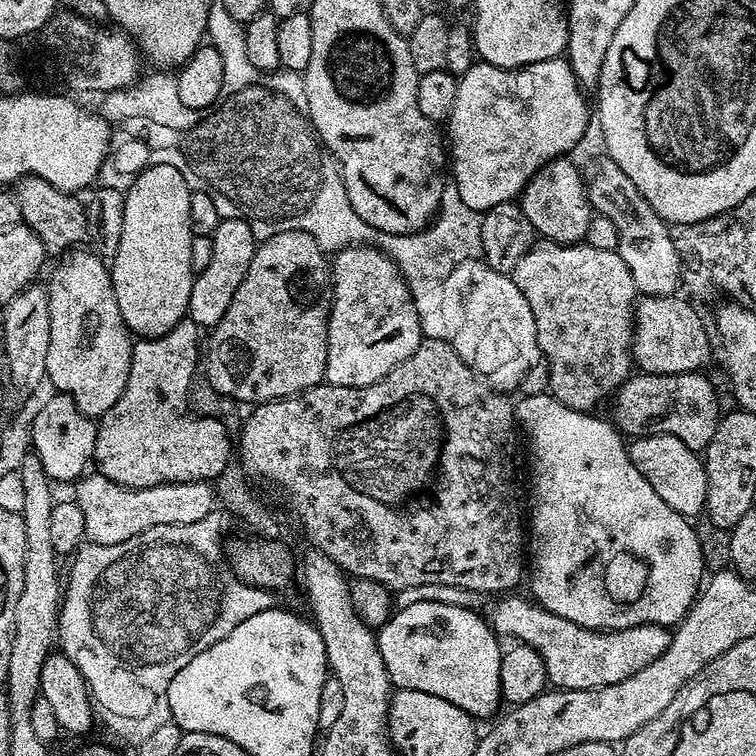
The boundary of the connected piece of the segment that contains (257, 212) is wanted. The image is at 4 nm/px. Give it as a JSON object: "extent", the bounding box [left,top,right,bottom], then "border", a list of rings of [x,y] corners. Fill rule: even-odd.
{"extent":[108,6,355,254],"border":[[[213,6],[210,10],[210,14],[208,15],[208,32],[210,33],[212,47],[218,50],[218,54],[222,54],[222,90],[218,90],[218,99],[210,107],[204,109],[202,115],[197,119],[201,120],[193,128],[188,128],[185,132],[168,132],[169,81],[167,84],[164,80],[147,80],[147,78],[144,78],[133,84],[131,88],[123,88],[117,92],[112,92],[112,100],[108,100],[108,108],[112,108],[112,118],[108,123],[114,135],[134,136],[136,134],[138,136],[138,144],[132,144],[130,142],[130,148],[128,148],[128,172],[134,177],[141,169],[149,168],[150,166],[158,166],[159,164],[174,166],[180,171],[182,178],[186,178],[189,188],[198,192],[209,192],[216,201],[224,202],[220,204],[221,217],[227,218],[237,215],[247,220],[249,224],[255,226],[257,229],[265,228],[265,233],[268,234],[285,232],[286,230],[302,230],[306,234],[310,234],[310,238],[314,238],[314,242],[318,242],[318,246],[325,254],[335,254],[342,248],[353,247],[352,214],[355,212],[354,206],[350,206],[350,198],[346,194],[346,186],[340,173],[339,164],[328,153],[327,148],[320,143],[320,137],[316,135],[316,129],[312,127],[312,121],[308,119],[308,113],[302,107],[301,101],[304,98],[303,75],[298,72],[285,72],[283,70],[264,72],[258,66],[254,66],[254,62],[250,62],[250,58],[246,58],[244,24],[239,20],[230,18],[229,12],[222,7]],[[300,144],[308,144],[309,150],[312,151],[312,156],[300,156]]]}

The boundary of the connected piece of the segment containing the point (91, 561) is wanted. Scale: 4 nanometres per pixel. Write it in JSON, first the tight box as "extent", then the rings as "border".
{"extent":[58,522,274,742],"border":[[[194,522],[154,526],[150,530],[142,530],[142,534],[138,534],[126,542],[118,542],[114,546],[84,542],[71,557],[71,560],[73,559],[72,569],[68,572],[68,582],[66,578],[66,587],[62,592],[58,644],[64,655],[70,658],[70,662],[74,662],[74,666],[78,666],[82,678],[86,678],[88,691],[92,694],[93,705],[99,711],[100,708],[104,711],[105,722],[118,735],[129,736],[132,742],[138,742],[142,738],[148,737],[153,730],[158,730],[158,726],[171,721],[172,715],[170,714],[170,702],[168,701],[170,682],[174,678],[174,674],[178,674],[178,670],[182,670],[182,666],[186,666],[186,662],[190,662],[190,658],[202,654],[202,650],[206,650],[210,646],[214,646],[214,642],[226,638],[226,634],[230,634],[230,630],[234,630],[234,626],[246,622],[246,618],[254,618],[254,614],[273,607],[274,604],[274,600],[272,600],[273,593],[269,589],[256,588],[245,580],[239,580],[234,569],[226,570],[226,565],[230,562],[222,562],[222,558],[218,558],[214,552],[210,554],[210,546],[204,546],[204,550],[200,550],[202,546],[194,546],[190,542],[190,534],[194,534],[192,532],[194,528],[190,526],[194,526]]]}

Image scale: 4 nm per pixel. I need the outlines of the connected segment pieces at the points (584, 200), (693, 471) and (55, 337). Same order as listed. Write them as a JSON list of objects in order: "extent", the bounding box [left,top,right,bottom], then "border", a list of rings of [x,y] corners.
[{"extent":[518,158,594,244],"border":[[[568,158],[552,160],[545,168],[539,168],[518,197],[520,209],[530,222],[533,233],[556,244],[581,243],[594,215],[581,169],[575,168],[570,161]]]},{"extent":[628,436,708,518],"border":[[[638,436],[628,444],[628,453],[638,474],[654,486],[658,498],[662,498],[666,506],[689,518],[699,517],[704,512],[708,485],[704,461],[695,450],[686,446],[686,442],[673,436]]]},{"extent":[46,250,133,418],"border":[[[69,250],[55,261],[56,269],[46,280],[50,302],[50,354],[46,354],[46,376],[57,393],[69,396],[89,418],[105,416],[122,398],[130,374],[133,337],[118,310],[109,265],[91,250]]]}]

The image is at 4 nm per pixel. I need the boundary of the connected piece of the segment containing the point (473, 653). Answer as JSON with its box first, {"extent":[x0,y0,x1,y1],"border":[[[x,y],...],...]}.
{"extent":[376,600,502,718],"border":[[[416,600],[405,608],[397,607],[385,624],[379,625],[376,645],[382,654],[386,674],[397,689],[422,690],[422,694],[446,698],[446,702],[458,706],[458,710],[473,718],[488,716],[496,707],[501,707],[502,640],[492,631],[491,623],[485,617],[483,620],[472,608],[463,608],[460,604],[447,604],[444,600]]]}

